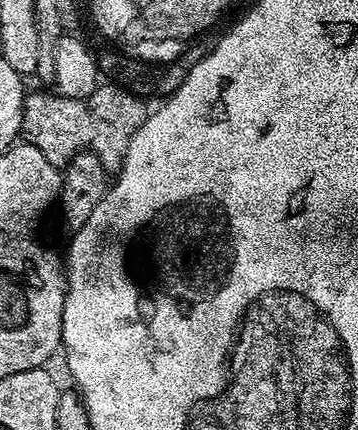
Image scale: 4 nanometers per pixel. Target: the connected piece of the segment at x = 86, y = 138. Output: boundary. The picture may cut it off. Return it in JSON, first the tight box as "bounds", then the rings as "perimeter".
{"bounds":[21,85,148,173],"perimeter":[[[100,85],[88,99],[65,99],[53,90],[50,91],[34,91],[31,95],[29,92],[23,98],[21,138],[40,149],[40,153],[44,153],[44,157],[48,157],[48,161],[52,161],[52,165],[59,169],[66,168],[75,154],[88,149],[99,158],[107,173],[121,171],[128,145],[147,117],[148,107],[142,104],[145,102],[131,91],[113,85]]]}

